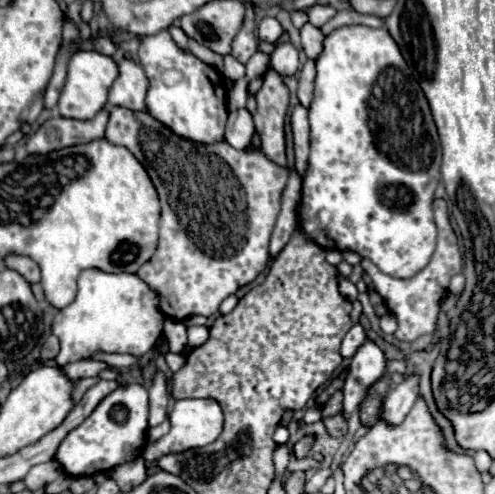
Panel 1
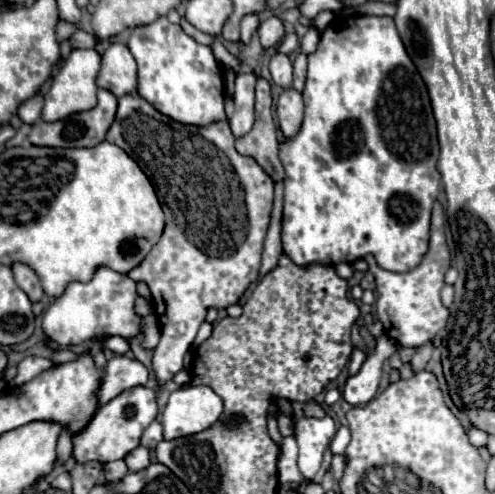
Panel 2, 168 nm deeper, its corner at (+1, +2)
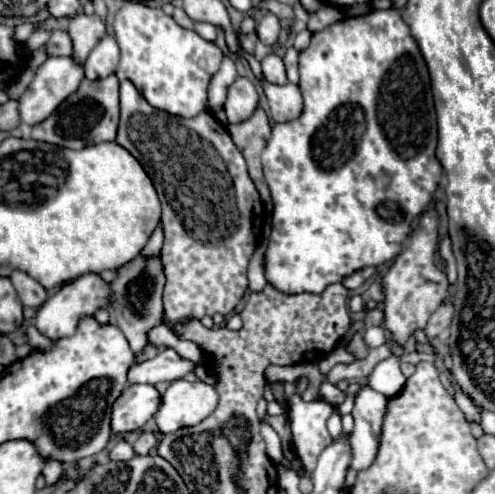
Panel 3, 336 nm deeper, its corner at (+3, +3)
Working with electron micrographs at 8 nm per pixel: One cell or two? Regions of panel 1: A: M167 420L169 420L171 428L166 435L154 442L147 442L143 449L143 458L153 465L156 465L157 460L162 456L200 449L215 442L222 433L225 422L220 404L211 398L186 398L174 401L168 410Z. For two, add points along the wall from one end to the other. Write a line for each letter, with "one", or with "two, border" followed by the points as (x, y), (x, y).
A: one

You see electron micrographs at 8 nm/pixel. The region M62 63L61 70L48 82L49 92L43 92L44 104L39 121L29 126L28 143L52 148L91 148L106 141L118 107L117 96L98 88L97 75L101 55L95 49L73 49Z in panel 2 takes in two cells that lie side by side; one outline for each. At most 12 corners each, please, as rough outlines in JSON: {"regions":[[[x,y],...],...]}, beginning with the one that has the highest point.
{"regions":[[[73,49],[43,92],[40,119],[97,105],[101,55]],[[98,88],[97,105],[29,126],[28,143],[91,148],[106,141],[117,96]]]}

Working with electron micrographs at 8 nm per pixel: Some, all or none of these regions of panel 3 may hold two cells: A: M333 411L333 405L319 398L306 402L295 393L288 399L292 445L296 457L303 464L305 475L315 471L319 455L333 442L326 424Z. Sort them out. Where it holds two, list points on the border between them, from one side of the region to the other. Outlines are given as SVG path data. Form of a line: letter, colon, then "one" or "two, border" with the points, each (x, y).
A: one

